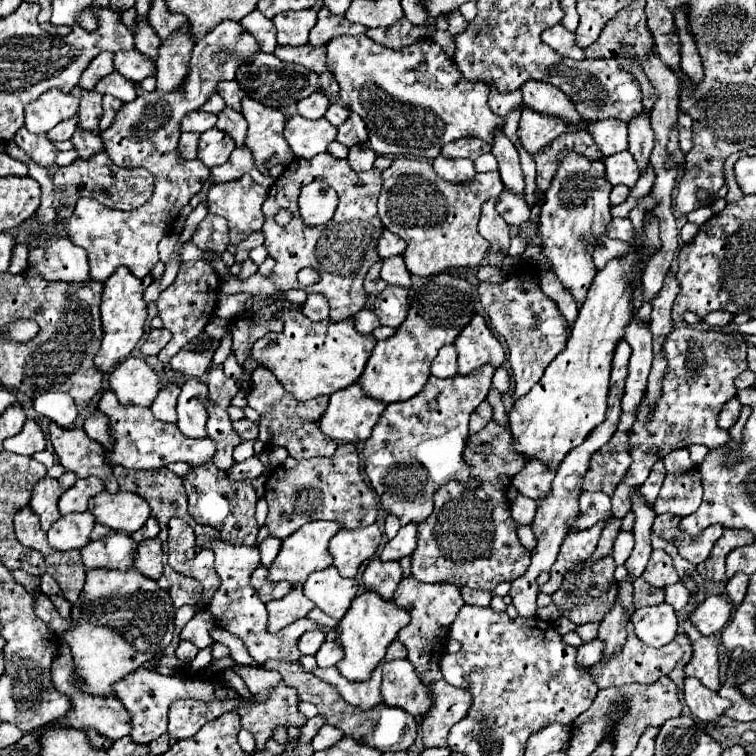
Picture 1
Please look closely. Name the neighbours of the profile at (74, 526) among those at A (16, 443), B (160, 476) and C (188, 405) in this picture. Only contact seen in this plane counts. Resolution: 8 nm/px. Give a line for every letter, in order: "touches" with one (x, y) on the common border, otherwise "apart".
A: apart
B: apart
C: apart

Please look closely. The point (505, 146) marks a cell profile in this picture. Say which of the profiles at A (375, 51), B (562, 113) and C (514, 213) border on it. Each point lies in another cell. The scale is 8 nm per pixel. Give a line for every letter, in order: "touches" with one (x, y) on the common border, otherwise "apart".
A: touches (490, 132)
B: apart
C: touches (514, 191)

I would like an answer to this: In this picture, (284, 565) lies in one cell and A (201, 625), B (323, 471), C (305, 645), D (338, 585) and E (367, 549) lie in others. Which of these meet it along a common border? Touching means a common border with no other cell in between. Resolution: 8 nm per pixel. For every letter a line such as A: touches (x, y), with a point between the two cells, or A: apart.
A: apart
B: touches (310, 522)
C: apart
D: touches (317, 570)
E: touches (328, 548)

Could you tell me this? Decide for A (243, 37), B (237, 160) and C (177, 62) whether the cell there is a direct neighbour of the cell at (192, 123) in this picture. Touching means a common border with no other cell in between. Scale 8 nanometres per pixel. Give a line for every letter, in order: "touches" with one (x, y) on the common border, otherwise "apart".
A: touches (184, 116)
B: apart
C: apart

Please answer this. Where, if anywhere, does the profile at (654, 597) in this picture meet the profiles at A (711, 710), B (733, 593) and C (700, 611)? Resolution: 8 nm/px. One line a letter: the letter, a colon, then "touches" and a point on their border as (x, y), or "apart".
A: apart
B: apart
C: apart

